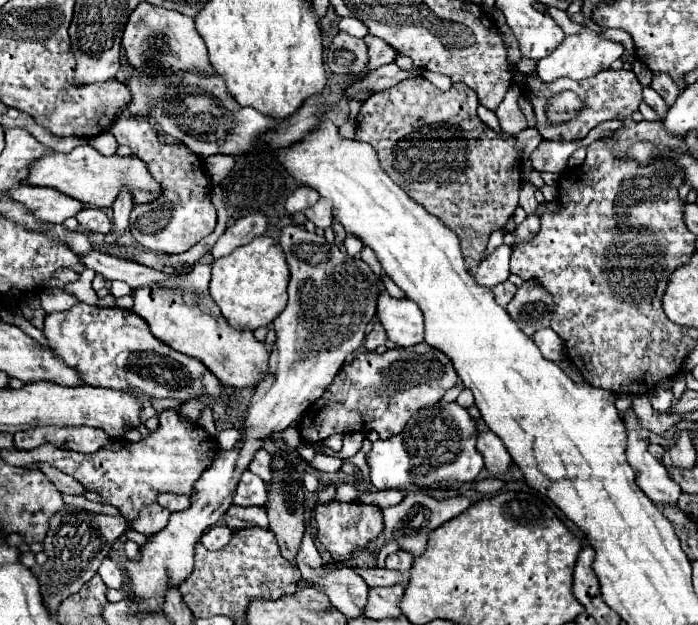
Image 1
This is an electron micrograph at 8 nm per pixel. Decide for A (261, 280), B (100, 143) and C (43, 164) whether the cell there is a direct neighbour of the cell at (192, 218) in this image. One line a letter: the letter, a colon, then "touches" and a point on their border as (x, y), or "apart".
A: apart
B: touches (114, 137)
C: touches (151, 177)

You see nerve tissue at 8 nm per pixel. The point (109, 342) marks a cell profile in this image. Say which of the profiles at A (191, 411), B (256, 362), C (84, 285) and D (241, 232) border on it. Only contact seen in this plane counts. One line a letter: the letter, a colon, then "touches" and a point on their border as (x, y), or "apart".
A: touches (196, 398)
B: touches (176, 349)
C: touches (88, 304)
D: apart

